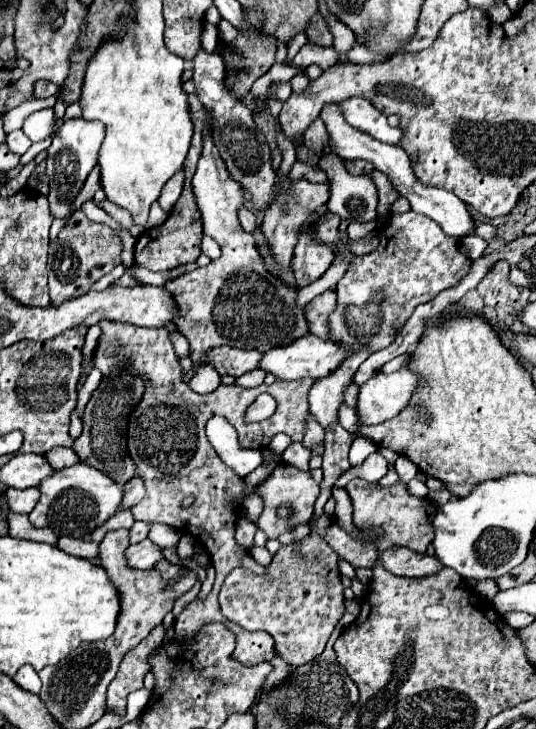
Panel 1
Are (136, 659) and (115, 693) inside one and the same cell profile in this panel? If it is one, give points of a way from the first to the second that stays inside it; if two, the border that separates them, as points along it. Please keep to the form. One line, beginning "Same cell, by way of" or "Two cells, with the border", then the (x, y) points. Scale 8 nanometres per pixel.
Same cell, by way of (128, 681)

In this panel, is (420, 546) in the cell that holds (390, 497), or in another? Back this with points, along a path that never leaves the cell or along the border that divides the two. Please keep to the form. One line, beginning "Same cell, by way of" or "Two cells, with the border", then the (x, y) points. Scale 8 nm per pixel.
Same cell, by way of (393, 508), (408, 518)

